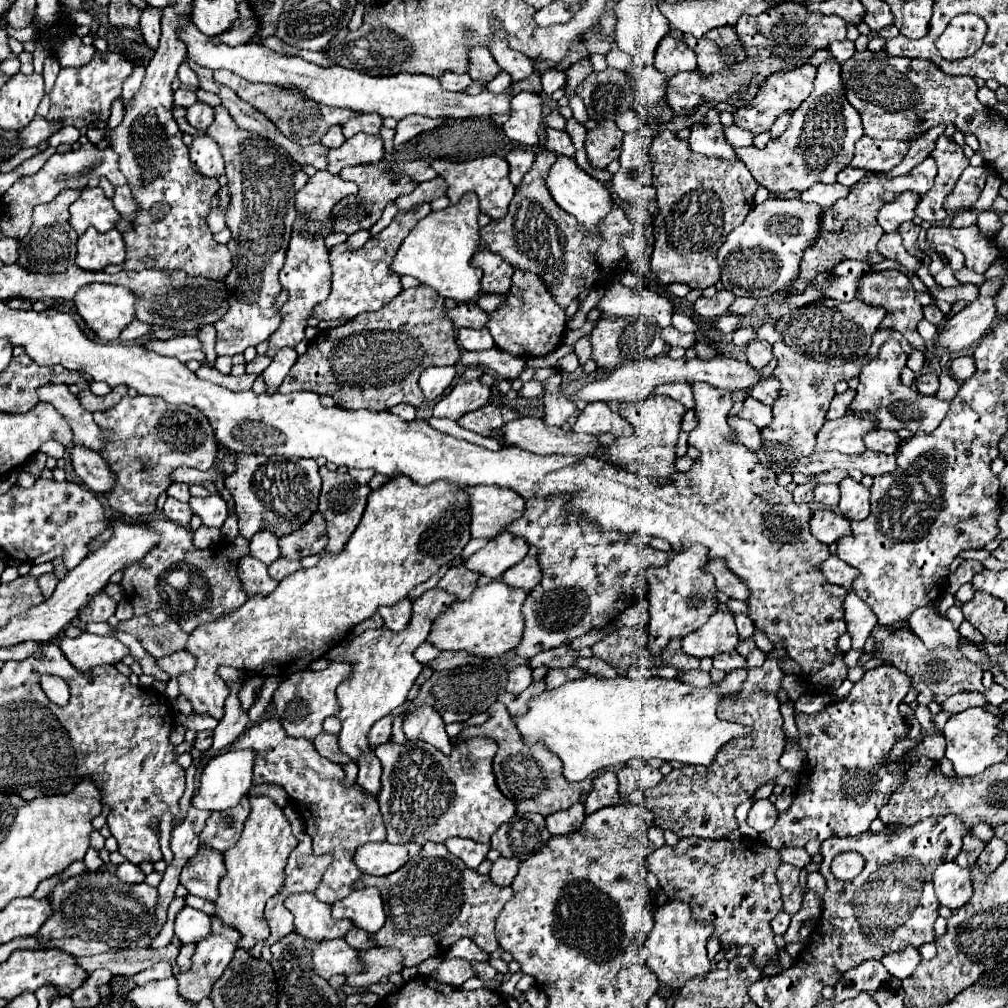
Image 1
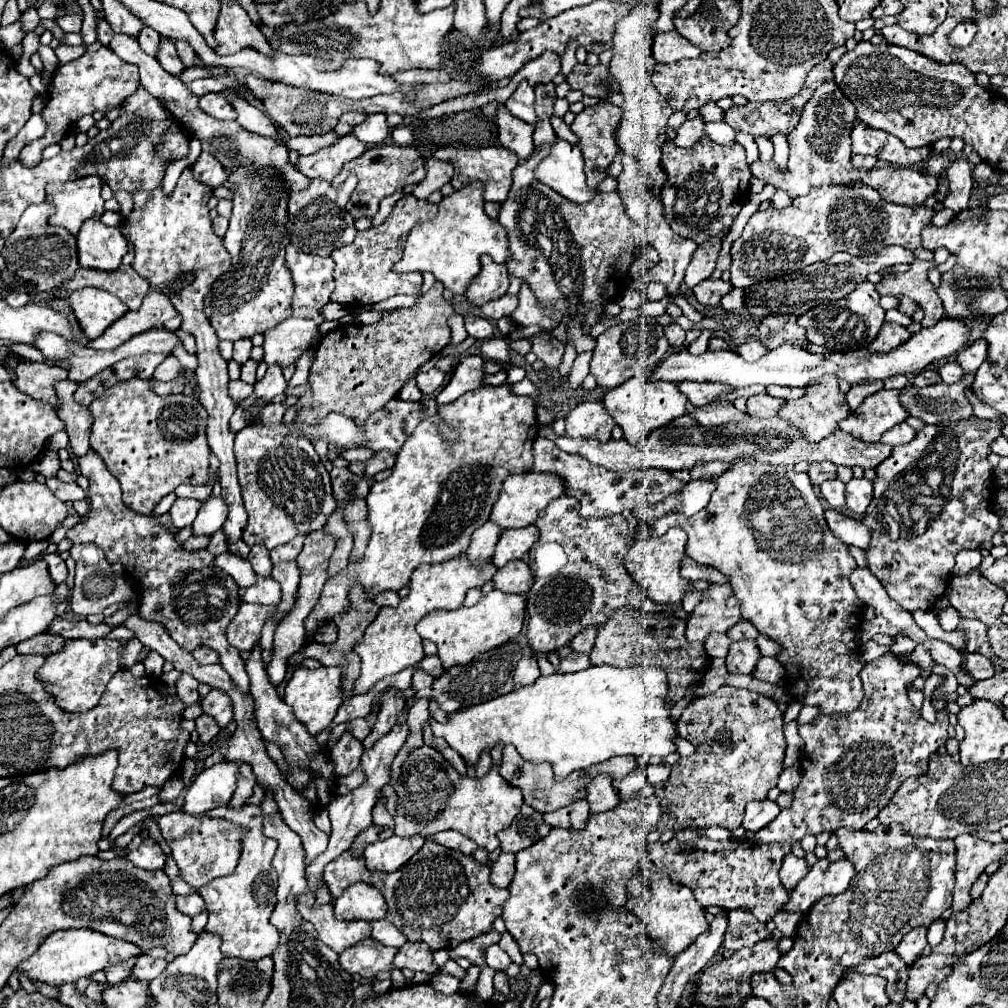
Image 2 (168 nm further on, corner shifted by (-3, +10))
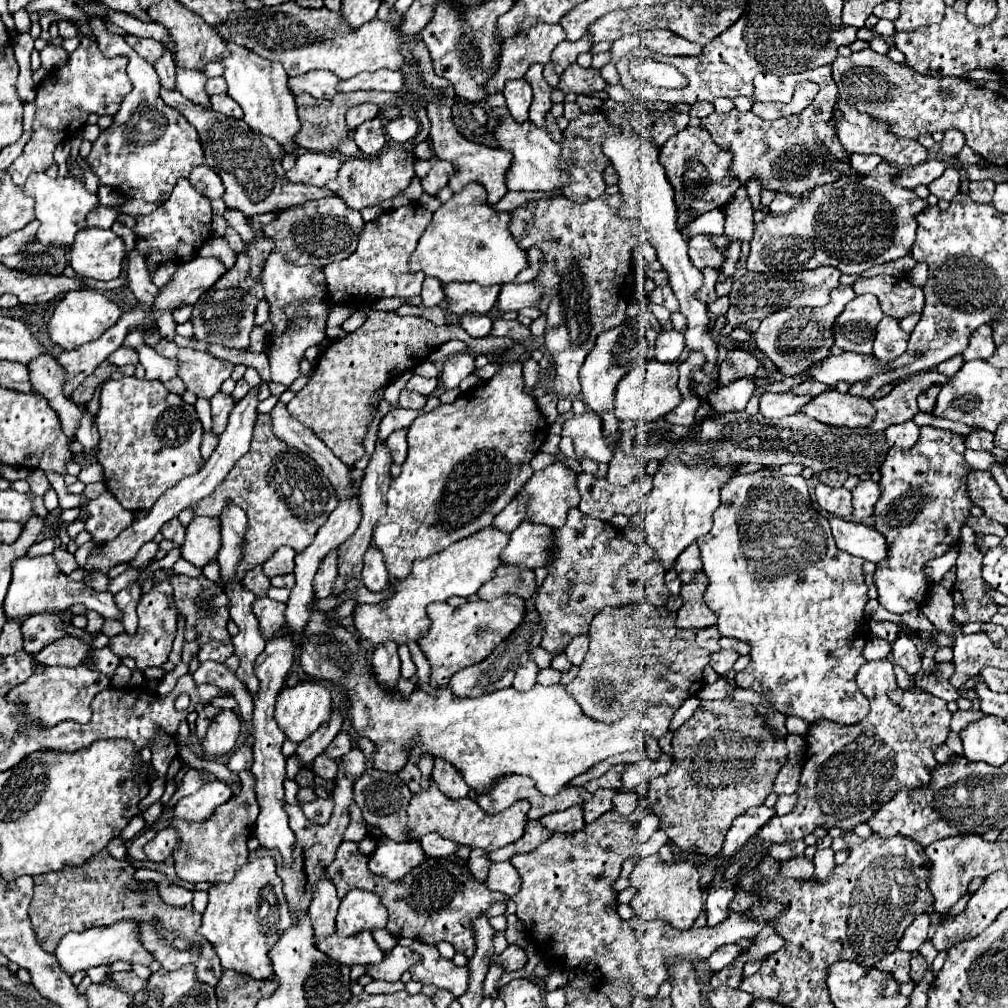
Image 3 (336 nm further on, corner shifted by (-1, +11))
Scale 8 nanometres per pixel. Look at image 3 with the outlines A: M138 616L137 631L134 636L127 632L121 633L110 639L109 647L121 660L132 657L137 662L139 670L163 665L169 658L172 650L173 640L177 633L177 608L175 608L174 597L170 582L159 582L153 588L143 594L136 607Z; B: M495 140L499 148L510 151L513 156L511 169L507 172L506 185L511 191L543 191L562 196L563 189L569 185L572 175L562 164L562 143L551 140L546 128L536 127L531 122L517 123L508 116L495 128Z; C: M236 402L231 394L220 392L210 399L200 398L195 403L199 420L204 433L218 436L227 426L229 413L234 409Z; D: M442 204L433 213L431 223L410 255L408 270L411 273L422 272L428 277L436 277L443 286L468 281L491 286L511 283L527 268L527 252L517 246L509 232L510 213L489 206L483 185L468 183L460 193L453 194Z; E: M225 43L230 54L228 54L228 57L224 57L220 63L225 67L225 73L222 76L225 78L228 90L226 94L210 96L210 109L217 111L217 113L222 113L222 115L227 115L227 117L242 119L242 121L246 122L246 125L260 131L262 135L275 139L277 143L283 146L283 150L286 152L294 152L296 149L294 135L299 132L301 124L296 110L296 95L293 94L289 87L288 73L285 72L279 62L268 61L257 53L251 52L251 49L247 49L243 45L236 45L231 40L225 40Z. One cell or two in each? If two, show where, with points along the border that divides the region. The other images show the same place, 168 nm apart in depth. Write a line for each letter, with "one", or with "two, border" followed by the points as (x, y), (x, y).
A: one
B: one
C: two, border (210, 399), (211, 421), (213, 429), (217, 434)
D: one
E: two, border (226, 94), (240, 107), (243, 113), (242, 118)

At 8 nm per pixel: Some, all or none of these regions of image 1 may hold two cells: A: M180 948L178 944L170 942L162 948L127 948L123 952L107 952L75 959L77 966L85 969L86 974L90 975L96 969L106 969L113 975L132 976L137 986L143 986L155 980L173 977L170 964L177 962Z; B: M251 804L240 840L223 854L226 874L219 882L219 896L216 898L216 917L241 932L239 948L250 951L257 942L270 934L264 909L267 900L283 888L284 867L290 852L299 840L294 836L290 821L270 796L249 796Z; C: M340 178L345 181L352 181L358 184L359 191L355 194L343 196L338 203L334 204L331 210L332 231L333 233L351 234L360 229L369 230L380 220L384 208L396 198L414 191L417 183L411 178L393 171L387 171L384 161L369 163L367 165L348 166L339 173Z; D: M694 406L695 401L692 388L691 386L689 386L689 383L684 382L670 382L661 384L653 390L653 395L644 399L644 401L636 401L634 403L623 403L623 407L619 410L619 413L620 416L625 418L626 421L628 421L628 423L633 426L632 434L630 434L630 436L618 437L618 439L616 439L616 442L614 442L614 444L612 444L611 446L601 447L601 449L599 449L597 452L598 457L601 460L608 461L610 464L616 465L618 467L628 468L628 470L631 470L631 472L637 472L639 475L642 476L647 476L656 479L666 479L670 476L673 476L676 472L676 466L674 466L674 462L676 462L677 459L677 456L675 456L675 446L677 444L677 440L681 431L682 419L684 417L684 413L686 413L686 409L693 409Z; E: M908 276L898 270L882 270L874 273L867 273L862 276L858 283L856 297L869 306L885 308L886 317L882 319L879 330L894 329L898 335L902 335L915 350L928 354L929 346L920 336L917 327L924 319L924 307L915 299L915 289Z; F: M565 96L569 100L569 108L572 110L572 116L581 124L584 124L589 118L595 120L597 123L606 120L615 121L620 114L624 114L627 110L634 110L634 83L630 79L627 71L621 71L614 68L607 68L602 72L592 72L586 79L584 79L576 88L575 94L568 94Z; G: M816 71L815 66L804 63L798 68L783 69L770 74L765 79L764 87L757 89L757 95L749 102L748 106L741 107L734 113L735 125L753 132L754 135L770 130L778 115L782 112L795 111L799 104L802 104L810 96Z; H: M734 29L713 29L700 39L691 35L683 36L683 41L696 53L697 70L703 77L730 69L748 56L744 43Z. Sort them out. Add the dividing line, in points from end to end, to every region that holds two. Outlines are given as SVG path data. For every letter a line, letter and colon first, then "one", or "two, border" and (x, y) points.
A: two, border (169, 964), (165, 961), (159, 961), (146, 966), (132, 976)
B: one
C: one
D: two, border (653, 395), (665, 394), (676, 399), (686, 408)
E: one
F: two, border (577, 93), (584, 105), (589, 117)
G: one
H: one

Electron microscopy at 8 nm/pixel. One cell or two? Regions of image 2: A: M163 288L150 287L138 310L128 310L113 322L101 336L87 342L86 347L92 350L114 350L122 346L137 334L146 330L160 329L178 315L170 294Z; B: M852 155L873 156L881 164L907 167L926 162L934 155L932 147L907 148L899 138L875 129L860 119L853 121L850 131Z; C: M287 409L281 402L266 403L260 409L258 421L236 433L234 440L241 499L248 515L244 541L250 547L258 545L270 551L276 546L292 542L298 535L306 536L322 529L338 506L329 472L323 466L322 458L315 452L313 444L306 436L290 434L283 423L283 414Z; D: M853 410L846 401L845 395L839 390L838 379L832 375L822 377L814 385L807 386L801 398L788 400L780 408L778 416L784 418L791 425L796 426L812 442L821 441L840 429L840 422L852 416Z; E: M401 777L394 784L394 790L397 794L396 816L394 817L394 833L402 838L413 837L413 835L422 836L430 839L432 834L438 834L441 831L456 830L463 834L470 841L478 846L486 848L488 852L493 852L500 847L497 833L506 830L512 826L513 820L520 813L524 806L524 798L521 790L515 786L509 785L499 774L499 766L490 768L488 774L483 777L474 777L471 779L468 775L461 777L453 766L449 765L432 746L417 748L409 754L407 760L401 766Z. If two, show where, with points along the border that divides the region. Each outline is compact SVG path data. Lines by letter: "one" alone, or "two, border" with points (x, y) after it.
A: one
B: one
C: one
D: one
E: one

